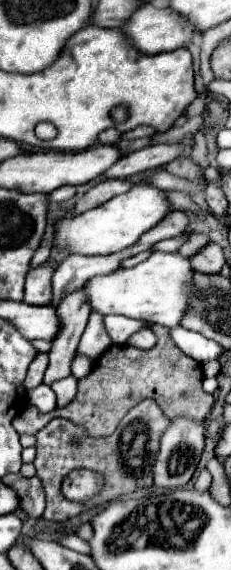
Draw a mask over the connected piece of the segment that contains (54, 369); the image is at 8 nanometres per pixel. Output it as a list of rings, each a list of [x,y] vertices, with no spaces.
[[[78,289],[62,299],[56,313],[60,321],[60,331],[54,337],[52,349],[48,353],[50,363],[44,373],[44,385],[52,385],[54,381],[70,375],[70,365],[76,355],[80,335],[84,333],[84,327],[90,317],[90,307],[84,299],[84,293]]]

